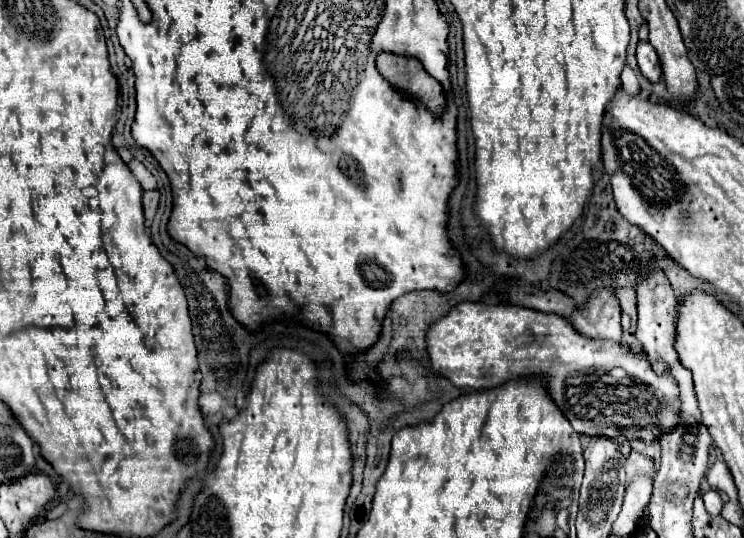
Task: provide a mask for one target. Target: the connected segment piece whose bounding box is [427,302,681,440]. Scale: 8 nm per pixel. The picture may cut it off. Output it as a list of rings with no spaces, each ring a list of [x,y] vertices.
[[[461,302],[457,306],[453,306],[445,316],[441,316],[439,320],[431,322],[429,324],[429,330],[427,330],[427,354],[429,354],[429,362],[431,362],[431,368],[435,374],[441,374],[443,378],[447,378],[451,384],[459,386],[459,388],[471,388],[471,390],[485,390],[485,388],[495,388],[495,386],[501,386],[513,378],[523,378],[523,376],[533,376],[533,374],[541,374],[545,376],[547,380],[547,388],[551,392],[551,398],[557,402],[557,406],[561,408],[561,412],[571,420],[575,432],[579,434],[589,434],[589,436],[599,436],[599,434],[605,434],[605,432],[619,432],[623,436],[627,436],[625,432],[639,432],[641,436],[639,438],[657,438],[661,432],[667,432],[669,428],[673,428],[677,424],[677,414],[679,414],[679,388],[677,388],[677,382],[671,378],[671,376],[657,376],[647,360],[647,356],[643,352],[631,352],[631,350],[625,350],[621,344],[615,344],[615,342],[607,342],[607,340],[589,340],[589,338],[583,338],[575,332],[575,328],[565,320],[565,318],[559,318],[557,314],[549,316],[549,314],[543,314],[543,312],[537,312],[537,310],[531,310],[531,308],[521,308],[521,306],[509,306],[509,304],[495,304],[495,306],[489,306],[489,304],[481,304],[481,302]]]

